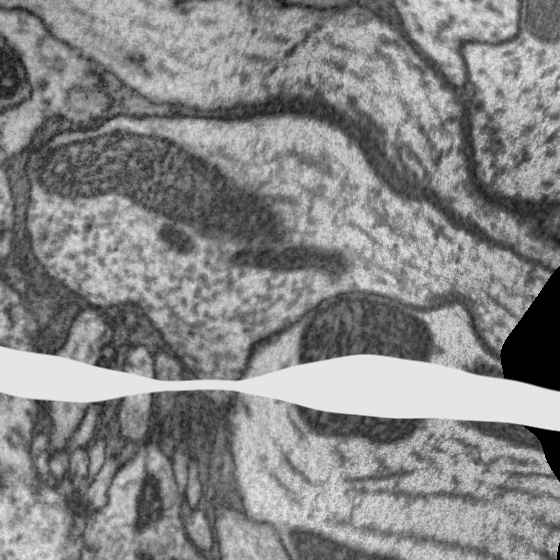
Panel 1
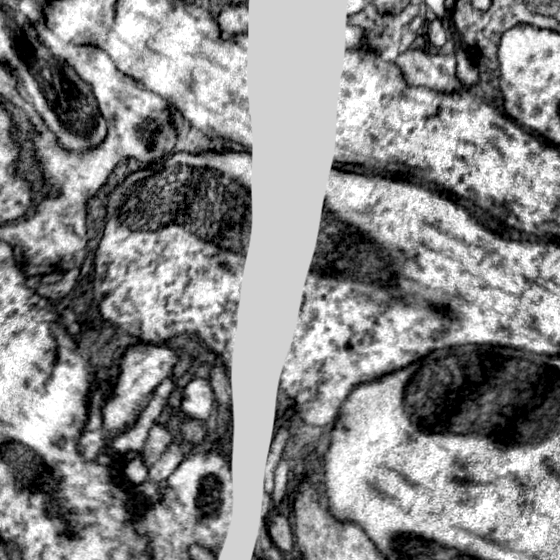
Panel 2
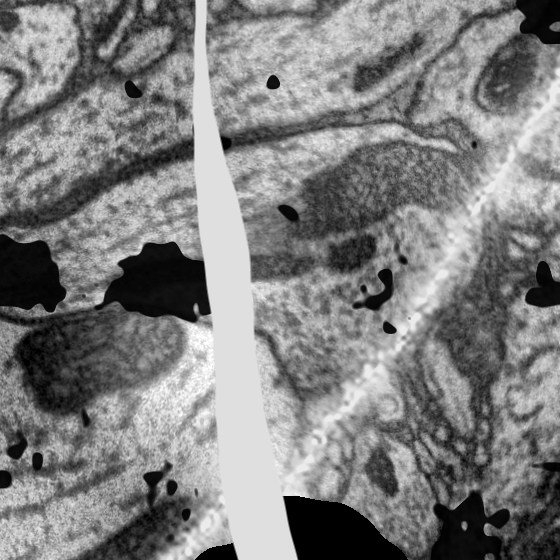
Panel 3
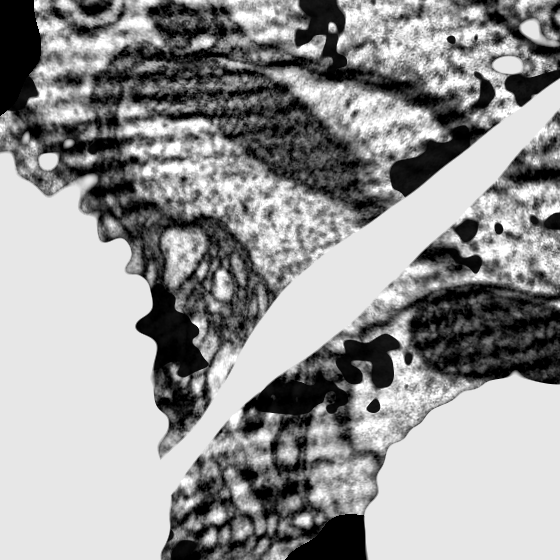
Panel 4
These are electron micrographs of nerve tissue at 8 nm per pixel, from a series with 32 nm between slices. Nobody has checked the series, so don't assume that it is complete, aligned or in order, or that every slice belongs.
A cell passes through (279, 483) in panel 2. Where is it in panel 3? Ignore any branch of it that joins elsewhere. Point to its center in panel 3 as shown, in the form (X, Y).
(333, 447)

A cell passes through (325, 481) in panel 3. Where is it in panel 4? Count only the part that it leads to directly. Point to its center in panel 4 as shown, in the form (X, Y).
(287, 450)

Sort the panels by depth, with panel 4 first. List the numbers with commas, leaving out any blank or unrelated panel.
4, 2, 1, 3

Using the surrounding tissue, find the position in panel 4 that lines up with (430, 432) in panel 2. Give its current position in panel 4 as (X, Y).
(444, 369)

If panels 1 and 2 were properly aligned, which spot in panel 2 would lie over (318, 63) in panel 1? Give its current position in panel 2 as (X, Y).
(434, 147)

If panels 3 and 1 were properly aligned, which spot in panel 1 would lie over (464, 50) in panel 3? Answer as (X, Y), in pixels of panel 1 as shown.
(38, 39)

